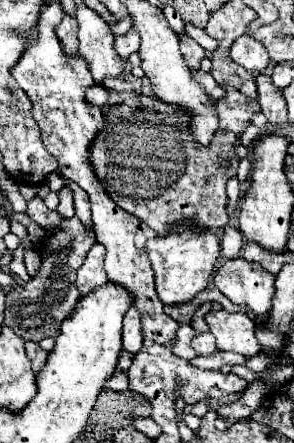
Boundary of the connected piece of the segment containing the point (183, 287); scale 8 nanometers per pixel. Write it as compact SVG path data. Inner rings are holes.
M182 230L182 232L172 232L166 238L154 238L146 244L146 252L156 276L156 292L164 306L188 302L208 286L210 274L220 256L218 242L220 242L218 236L214 236L212 232Z

